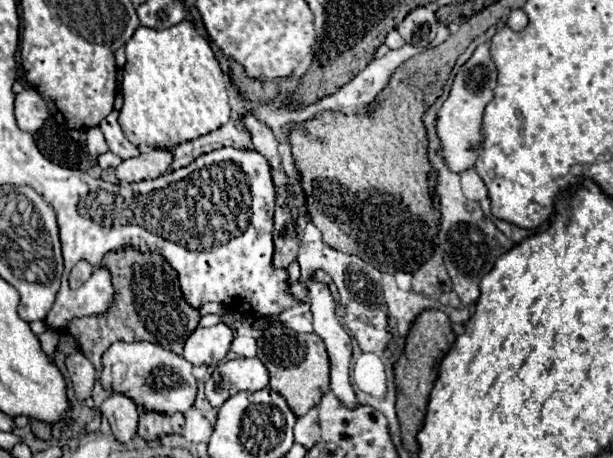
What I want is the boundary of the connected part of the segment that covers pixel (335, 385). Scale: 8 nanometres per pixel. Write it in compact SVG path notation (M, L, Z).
M308 281L306 283L308 291L310 291L310 299L312 299L312 315L314 315L314 331L324 339L326 349L328 349L328 357L330 357L330 391L336 395L336 399L348 407L348 409L356 409L356 395L350 383L350 361L352 361L352 337L344 331L344 327L340 327L336 323L336 315L334 315L334 299L330 295L330 289L322 283L316 281Z

